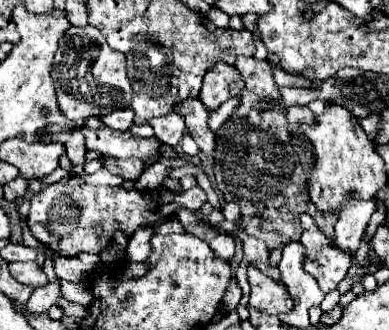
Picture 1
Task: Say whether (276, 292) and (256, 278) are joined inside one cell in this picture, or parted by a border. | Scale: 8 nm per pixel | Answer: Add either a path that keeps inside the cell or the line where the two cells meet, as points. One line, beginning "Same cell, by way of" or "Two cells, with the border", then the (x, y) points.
Same cell, by way of (266, 282)

